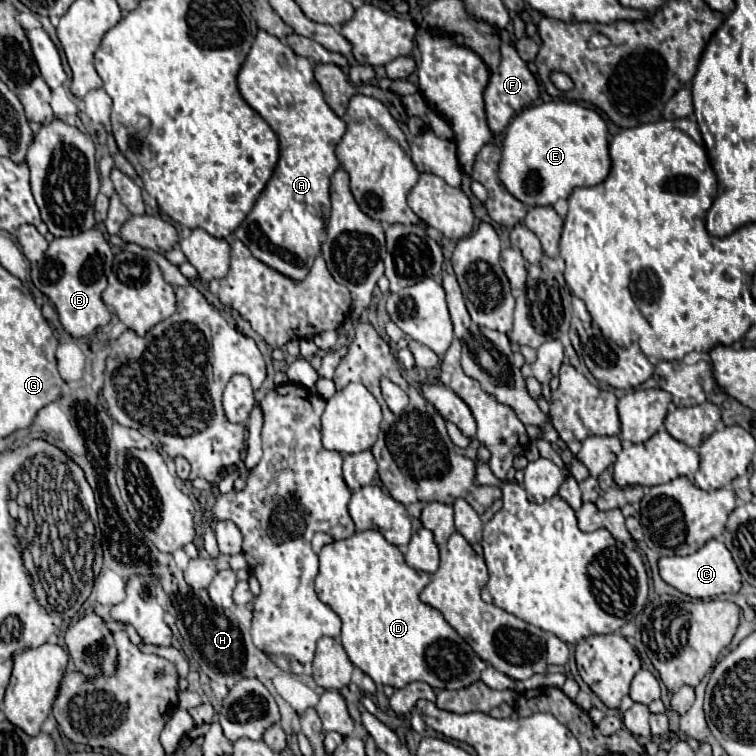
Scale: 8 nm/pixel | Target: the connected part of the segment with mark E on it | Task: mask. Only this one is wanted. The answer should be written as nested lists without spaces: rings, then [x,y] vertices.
[[[546,102],[524,108],[506,128],[500,180],[506,190],[528,206],[552,206],[578,186],[596,186],[610,172],[608,126],[592,108],[576,102]]]

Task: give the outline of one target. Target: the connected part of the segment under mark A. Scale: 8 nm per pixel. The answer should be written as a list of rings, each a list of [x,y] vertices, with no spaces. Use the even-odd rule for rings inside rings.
[[[264,30],[258,32],[240,68],[238,88],[242,98],[276,132],[280,140],[280,160],[250,216],[234,230],[234,236],[270,268],[294,280],[304,280],[326,238],[330,178],[340,166],[334,148],[346,132],[346,122],[326,104],[314,80],[312,62],[296,56],[288,44]]]

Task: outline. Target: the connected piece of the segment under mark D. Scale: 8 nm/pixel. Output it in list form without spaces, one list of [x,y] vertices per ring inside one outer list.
[[[378,530],[354,532],[344,540],[334,540],[326,544],[320,552],[320,574],[316,578],[316,594],[328,604],[342,620],[342,646],[354,666],[366,672],[376,684],[404,688],[414,680],[430,684],[434,690],[440,688],[466,688],[478,680],[480,672],[488,666],[474,652],[470,656],[470,646],[454,632],[454,628],[444,620],[440,610],[424,604],[418,596],[422,588],[430,582],[430,574],[416,572],[404,562],[404,554]]]

